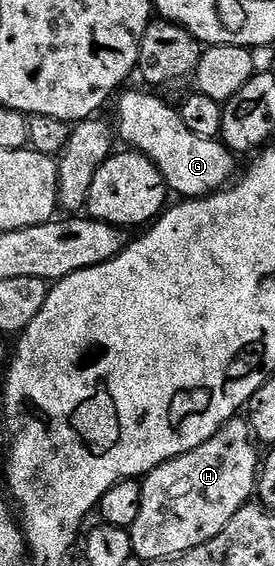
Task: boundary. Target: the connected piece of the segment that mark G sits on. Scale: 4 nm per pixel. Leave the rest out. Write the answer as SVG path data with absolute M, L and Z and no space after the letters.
M125 91L120 101L117 99L116 120L114 128L125 140L127 147L133 152L140 152L158 168L162 178L166 182L169 193L180 198L199 198L201 196L211 196L213 192L220 191L237 175L237 157L219 139L198 138L198 134L192 133L182 122L179 111L172 108L164 100L159 100L156 96L151 96L148 92L128 92Z

